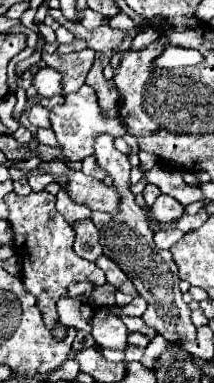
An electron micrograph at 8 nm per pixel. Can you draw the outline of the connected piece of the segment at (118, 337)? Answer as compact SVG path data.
M98 312L92 318L92 336L102 348L124 350L126 348L126 334L128 334L128 328L124 326L124 322L112 314Z

